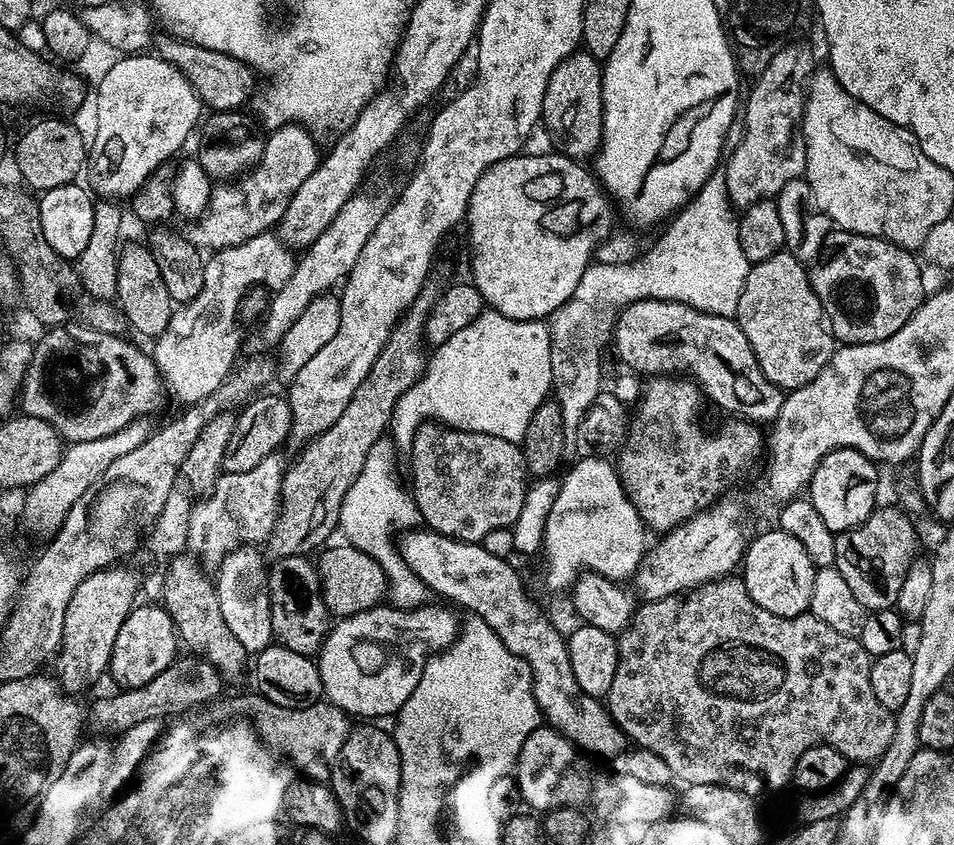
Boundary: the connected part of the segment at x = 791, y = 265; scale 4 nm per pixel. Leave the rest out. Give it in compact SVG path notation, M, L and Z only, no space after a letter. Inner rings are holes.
M786 250L751 265L734 317L758 358L762 374L775 388L791 390L809 384L828 365L834 337L825 321L818 294L808 281L809 269Z

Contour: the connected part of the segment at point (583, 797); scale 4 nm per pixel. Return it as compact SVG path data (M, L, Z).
M551 726L538 727L530 738L526 738L526 742L522 742L522 750L518 750L516 755L516 788L522 794L525 805L529 809L537 808L532 810L540 814L547 814L554 808L583 809L592 799L594 779L593 773L588 773L587 762L576 744L567 740L559 730Z

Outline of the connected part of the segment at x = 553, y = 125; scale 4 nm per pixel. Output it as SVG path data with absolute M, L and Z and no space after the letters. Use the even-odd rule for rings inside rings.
M577 50L562 62L550 74L550 82L546 82L546 94L542 98L542 124L548 127L548 132L552 135L552 140L560 144L559 151L563 155L571 156L573 160L580 162L588 156L595 157L602 138L604 129L604 95L602 86L604 85L604 74L602 64L591 53L585 50Z

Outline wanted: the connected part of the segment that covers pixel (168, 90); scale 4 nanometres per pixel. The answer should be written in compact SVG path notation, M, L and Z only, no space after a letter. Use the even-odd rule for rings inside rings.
M128 54L118 59L100 80L96 92L96 130L88 148L87 183L91 191L102 198L135 195L146 177L165 165L194 128L199 127L204 111L200 96L189 80L164 59L155 54Z

